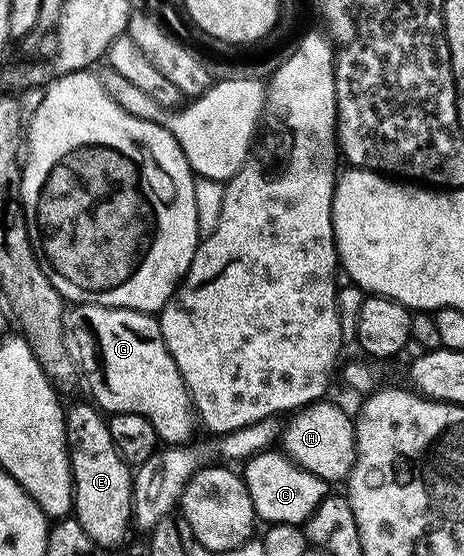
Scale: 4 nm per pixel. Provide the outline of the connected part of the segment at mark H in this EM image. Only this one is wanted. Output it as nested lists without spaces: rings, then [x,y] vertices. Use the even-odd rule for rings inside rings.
[[[318,401],[302,407],[300,411],[288,416],[289,424],[279,431],[279,447],[298,467],[309,471],[315,477],[332,481],[332,479],[348,480],[357,456],[355,445],[355,419],[337,403]]]

